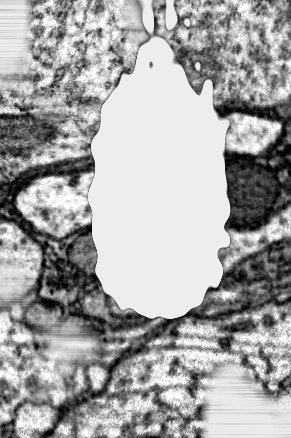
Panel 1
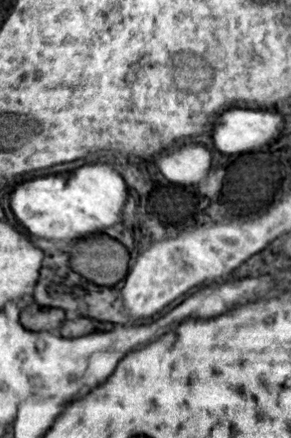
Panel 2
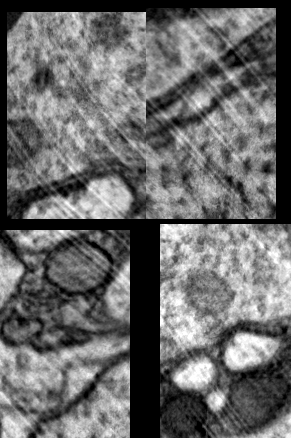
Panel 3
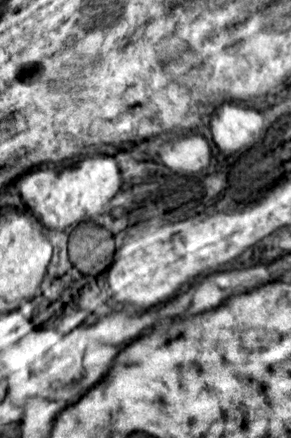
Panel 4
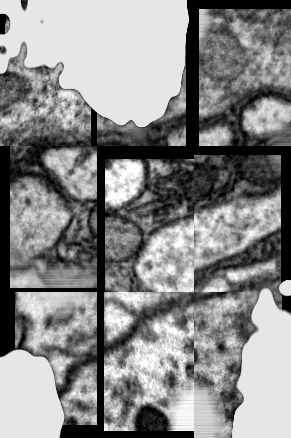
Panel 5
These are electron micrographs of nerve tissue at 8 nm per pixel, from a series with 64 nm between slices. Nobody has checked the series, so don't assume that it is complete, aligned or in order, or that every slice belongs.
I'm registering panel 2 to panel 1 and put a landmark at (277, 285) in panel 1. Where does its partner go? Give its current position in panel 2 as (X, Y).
(280, 283)

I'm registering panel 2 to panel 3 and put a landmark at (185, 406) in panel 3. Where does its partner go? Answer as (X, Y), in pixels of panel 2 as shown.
(174, 193)

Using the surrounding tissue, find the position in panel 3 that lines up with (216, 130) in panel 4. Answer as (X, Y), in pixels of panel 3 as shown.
(224, 349)

